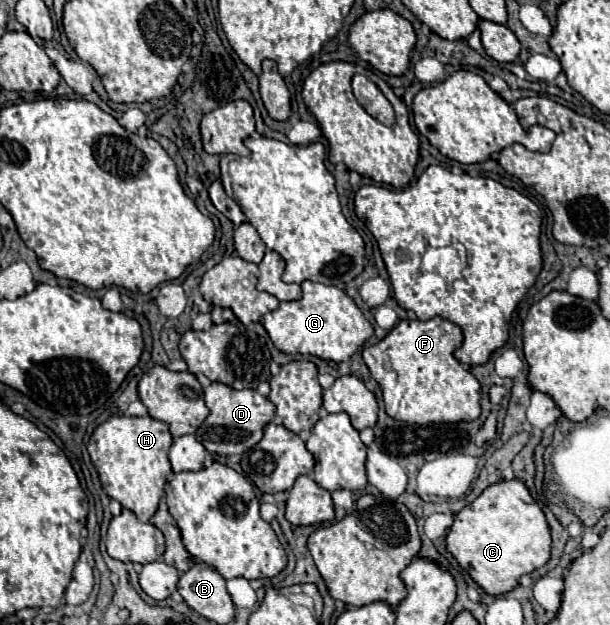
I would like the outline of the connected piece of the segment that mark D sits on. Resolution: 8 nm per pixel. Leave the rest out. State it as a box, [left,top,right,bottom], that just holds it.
[197,382,275,454]

